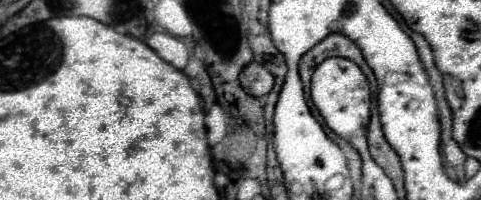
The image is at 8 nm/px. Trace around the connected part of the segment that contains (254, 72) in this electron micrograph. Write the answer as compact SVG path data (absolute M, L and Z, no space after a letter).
M249 63L241 71L239 81L241 81L241 87L253 97L263 97L273 89L273 75L259 63Z

